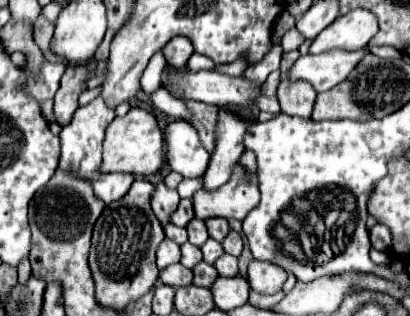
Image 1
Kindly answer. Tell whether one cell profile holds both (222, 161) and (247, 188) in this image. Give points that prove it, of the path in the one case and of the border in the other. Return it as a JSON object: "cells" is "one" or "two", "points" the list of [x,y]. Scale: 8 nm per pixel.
{"cells":"two","points":[[203,188],[209,193],[219,190],[219,187],[222,187],[231,180],[232,172],[235,170],[236,164],[239,164]]}

